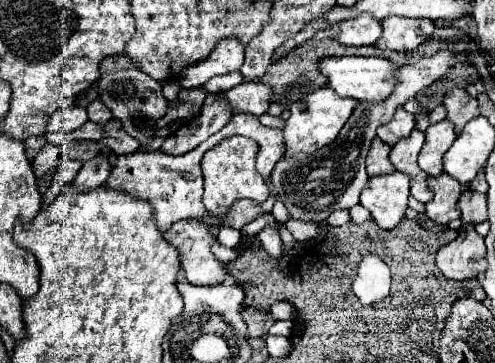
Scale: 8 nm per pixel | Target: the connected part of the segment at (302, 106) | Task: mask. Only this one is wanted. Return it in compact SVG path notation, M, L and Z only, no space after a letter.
M321 87L313 93L309 93L307 97L295 101L291 105L291 117L285 123L285 141L287 141L287 155L297 155L297 153L315 153L317 149L321 149L323 145L329 145L335 141L337 133L341 131L341 127L347 123L347 119L351 117L353 109L355 109L357 101L355 99L345 99L335 95L335 91L331 87Z

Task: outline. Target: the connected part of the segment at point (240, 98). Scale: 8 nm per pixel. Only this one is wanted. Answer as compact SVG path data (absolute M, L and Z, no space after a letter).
M241 83L225 93L235 113L263 115L271 105L271 87L263 83Z

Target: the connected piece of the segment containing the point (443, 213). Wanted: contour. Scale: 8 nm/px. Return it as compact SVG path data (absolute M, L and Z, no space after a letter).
M447 173L437 177L429 177L429 189L435 193L433 201L427 203L427 217L437 225L447 225L451 219L459 219L461 213L457 209L457 201L461 197L461 185Z

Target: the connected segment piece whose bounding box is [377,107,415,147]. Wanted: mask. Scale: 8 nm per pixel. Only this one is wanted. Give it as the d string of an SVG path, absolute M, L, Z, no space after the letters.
M399 107L393 115L393 119L387 125L381 125L377 129L377 137L387 143L389 147L393 147L399 139L409 137L411 131L415 129L415 117L413 113L407 113L403 107Z

